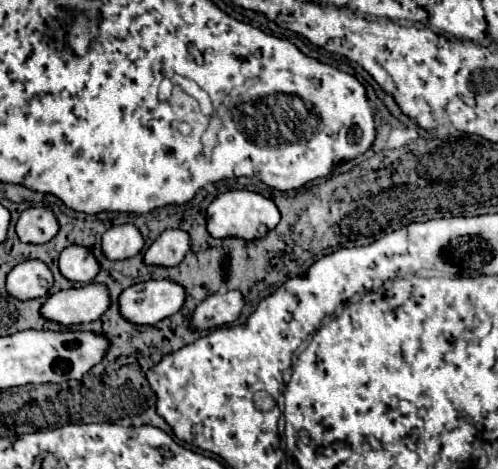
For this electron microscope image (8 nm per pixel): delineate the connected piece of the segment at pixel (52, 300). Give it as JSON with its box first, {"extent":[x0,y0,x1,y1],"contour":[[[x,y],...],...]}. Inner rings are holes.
{"extent":[42,284,110,324],"contour":[[[86,284],[60,290],[46,300],[42,316],[60,324],[84,324],[98,320],[110,308],[110,292],[104,284]]]}

